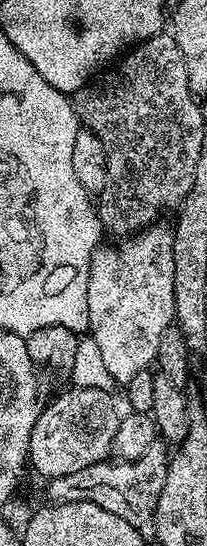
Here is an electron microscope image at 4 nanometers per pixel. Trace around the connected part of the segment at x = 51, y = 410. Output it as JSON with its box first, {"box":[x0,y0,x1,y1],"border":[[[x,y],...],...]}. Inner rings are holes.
{"box":[29,386,121,478],"border":[[[74,386],[68,387],[68,392],[63,392],[51,405],[44,407],[39,413],[37,422],[33,426],[31,431],[31,450],[29,453],[29,464],[33,469],[36,468],[37,471],[43,475],[43,478],[50,478],[52,476],[64,476],[65,474],[77,474],[77,470],[85,470],[85,466],[93,466],[94,464],[102,465],[103,460],[106,456],[110,457],[112,455],[111,443],[113,442],[113,434],[117,434],[117,426],[119,425],[119,417],[121,415],[120,409],[115,409],[115,404],[111,399],[113,399],[112,393],[106,392],[105,390],[85,390],[84,388],[76,388]]]}

